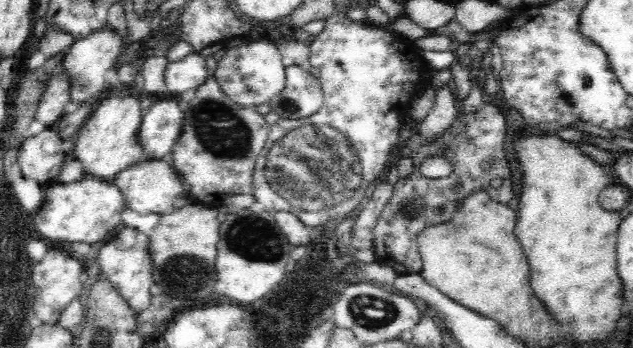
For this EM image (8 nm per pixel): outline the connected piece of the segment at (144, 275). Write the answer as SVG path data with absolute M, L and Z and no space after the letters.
M124 227L110 241L104 244L98 250L98 258L100 274L117 289L117 293L125 302L135 311L135 314L141 314L149 308L152 296L149 294L151 286L153 286L152 277L152 261L148 249L148 237L130 227Z

